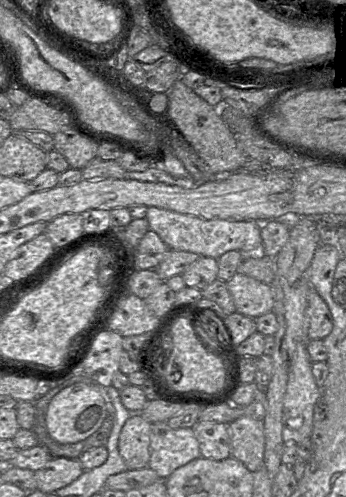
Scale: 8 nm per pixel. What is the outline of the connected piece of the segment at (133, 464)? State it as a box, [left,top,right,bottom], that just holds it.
[119,413,151,470]

